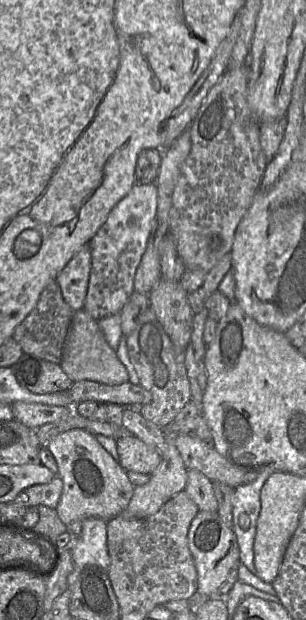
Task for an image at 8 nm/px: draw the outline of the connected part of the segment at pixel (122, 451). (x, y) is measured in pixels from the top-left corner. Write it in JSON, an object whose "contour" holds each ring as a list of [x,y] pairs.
{"contour":[[[123,435],[116,444],[118,463],[126,472],[151,475],[161,463],[156,450],[133,435]]]}

